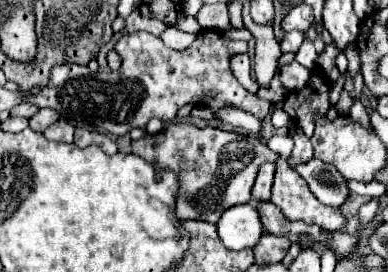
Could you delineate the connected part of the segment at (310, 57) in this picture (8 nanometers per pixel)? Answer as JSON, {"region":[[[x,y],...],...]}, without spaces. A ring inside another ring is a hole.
{"region":[[[305,36],[305,40],[303,40],[303,44],[299,46],[299,50],[295,52],[295,60],[299,62],[299,64],[303,64],[305,68],[309,68],[309,70],[313,70],[315,66],[317,66],[317,52],[315,52],[315,46],[313,46],[313,42]]]}

